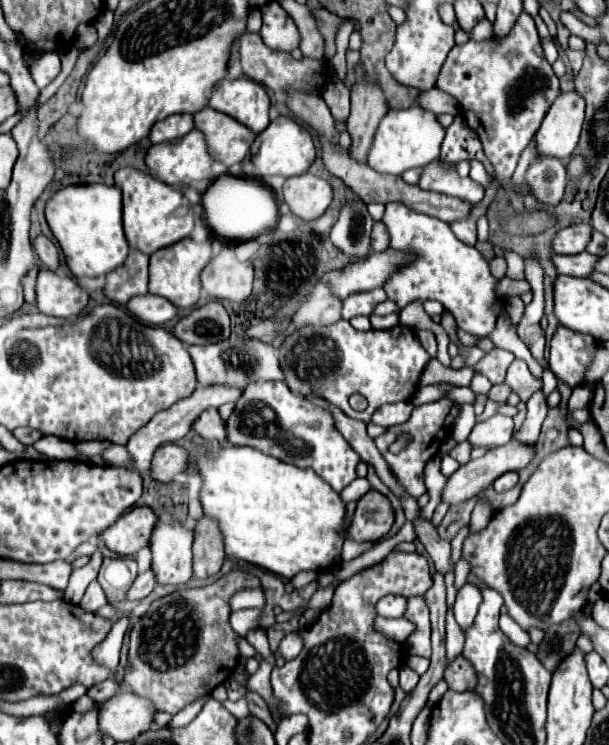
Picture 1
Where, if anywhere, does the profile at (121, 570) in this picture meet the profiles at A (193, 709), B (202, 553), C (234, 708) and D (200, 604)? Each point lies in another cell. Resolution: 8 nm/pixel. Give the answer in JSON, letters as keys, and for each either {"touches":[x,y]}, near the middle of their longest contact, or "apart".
{"A":"apart","B":"apart","C":"apart","D":"apart"}

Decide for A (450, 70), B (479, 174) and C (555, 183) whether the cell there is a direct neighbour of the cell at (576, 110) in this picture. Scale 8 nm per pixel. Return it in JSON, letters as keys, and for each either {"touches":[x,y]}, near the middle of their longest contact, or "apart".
{"A":{"touches":[546,114]},"B":"apart","C":{"touches":[549,157]}}

